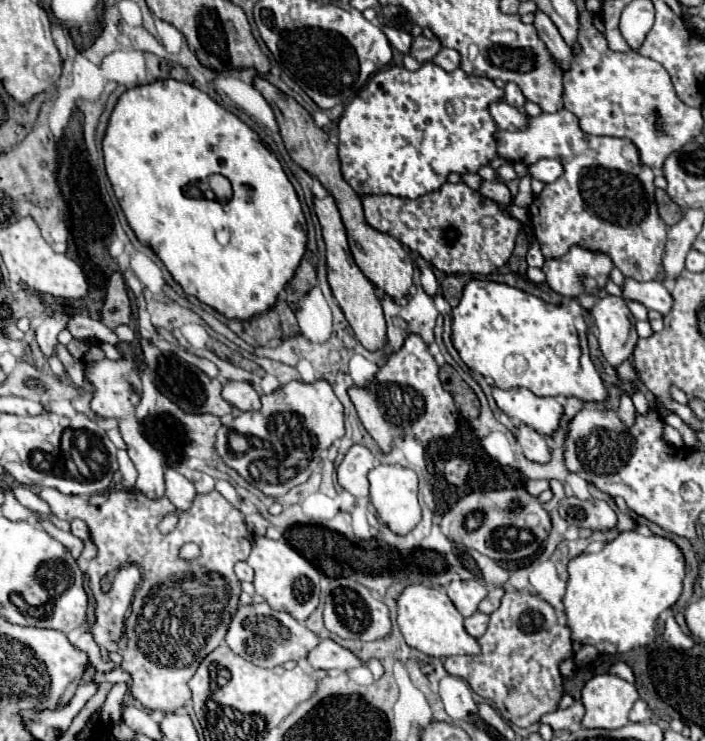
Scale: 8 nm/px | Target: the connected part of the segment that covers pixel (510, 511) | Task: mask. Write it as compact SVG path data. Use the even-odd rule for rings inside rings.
M513 487L503 490L477 490L471 495L459 499L455 507L441 517L441 533L455 543L461 543L469 549L475 549L495 561L515 561L533 555L545 537L551 531L551 519L543 505L537 501L537 496L530 495L524 487ZM513 505L513 507L507 507ZM471 511L483 513L483 523L475 531L465 529L465 517ZM501 527L517 527L517 529L501 529Z

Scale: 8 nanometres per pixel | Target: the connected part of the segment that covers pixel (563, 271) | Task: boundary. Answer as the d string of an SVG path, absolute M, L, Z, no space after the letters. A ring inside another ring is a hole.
M573 245L569 249L567 255L563 257L555 257L555 259L547 259L543 265L543 273L547 277L549 287L569 299L579 299L581 295L597 295L599 289L603 289L611 277L611 269L613 269L613 261L607 253L603 251L593 251L587 249L583 245Z

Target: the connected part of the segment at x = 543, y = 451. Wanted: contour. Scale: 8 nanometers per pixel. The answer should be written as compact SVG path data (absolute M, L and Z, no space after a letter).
M521 423L521 425L517 425L515 435L517 435L517 443L521 445L527 459L533 459L533 461L539 461L539 463L549 459L547 439L539 431Z

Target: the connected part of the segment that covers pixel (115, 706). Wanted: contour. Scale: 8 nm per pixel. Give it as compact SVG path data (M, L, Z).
M115 683L107 695L105 705L101 707L101 719L105 723L117 723L121 719L121 701L127 693L127 683Z

